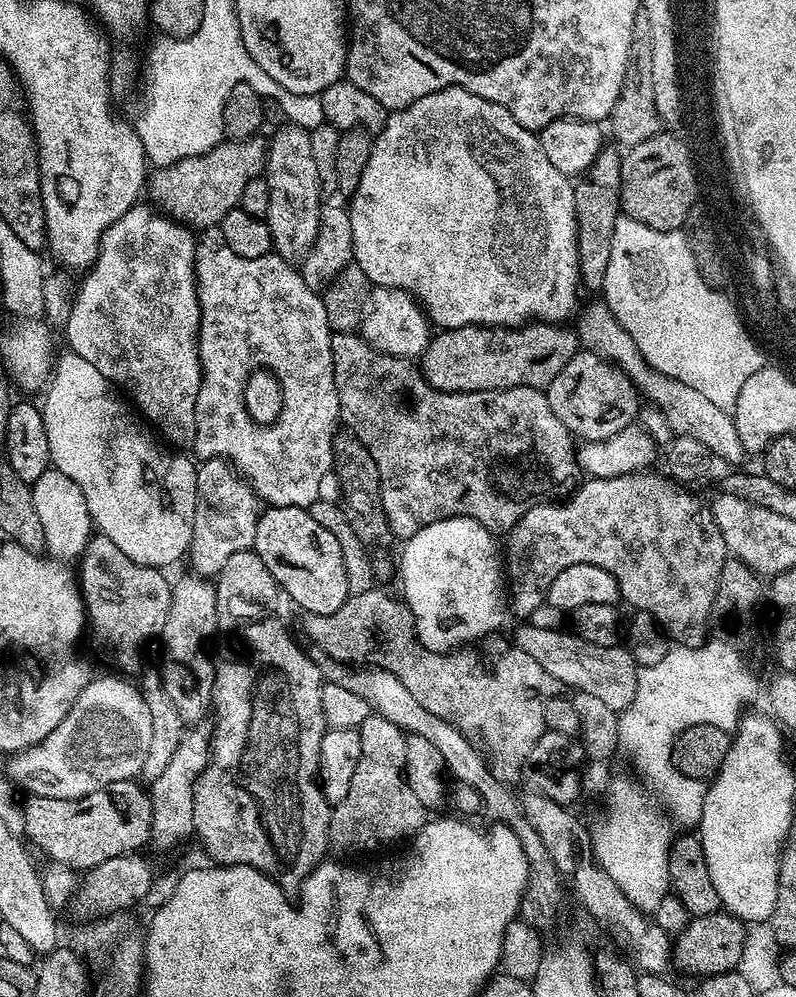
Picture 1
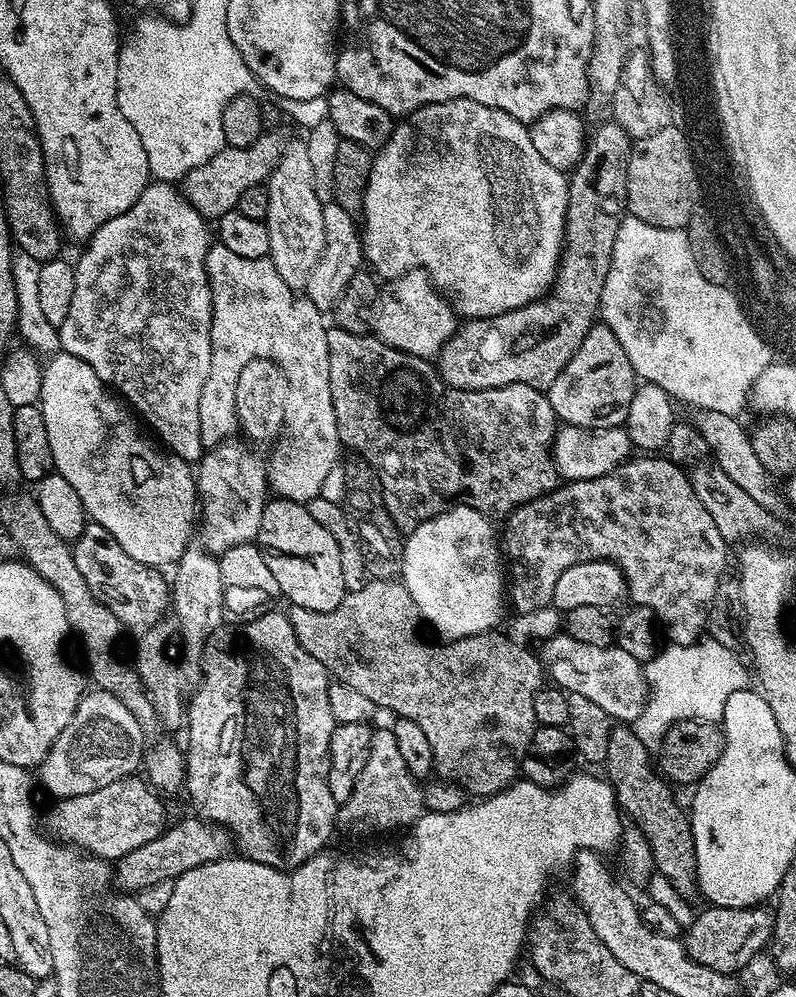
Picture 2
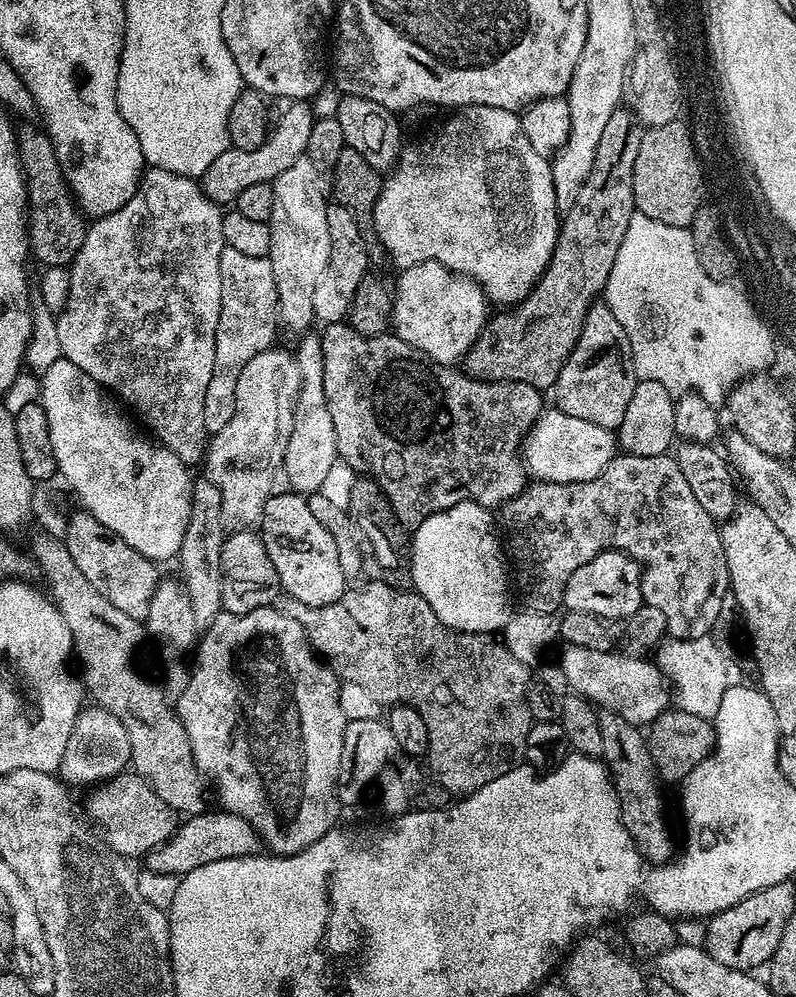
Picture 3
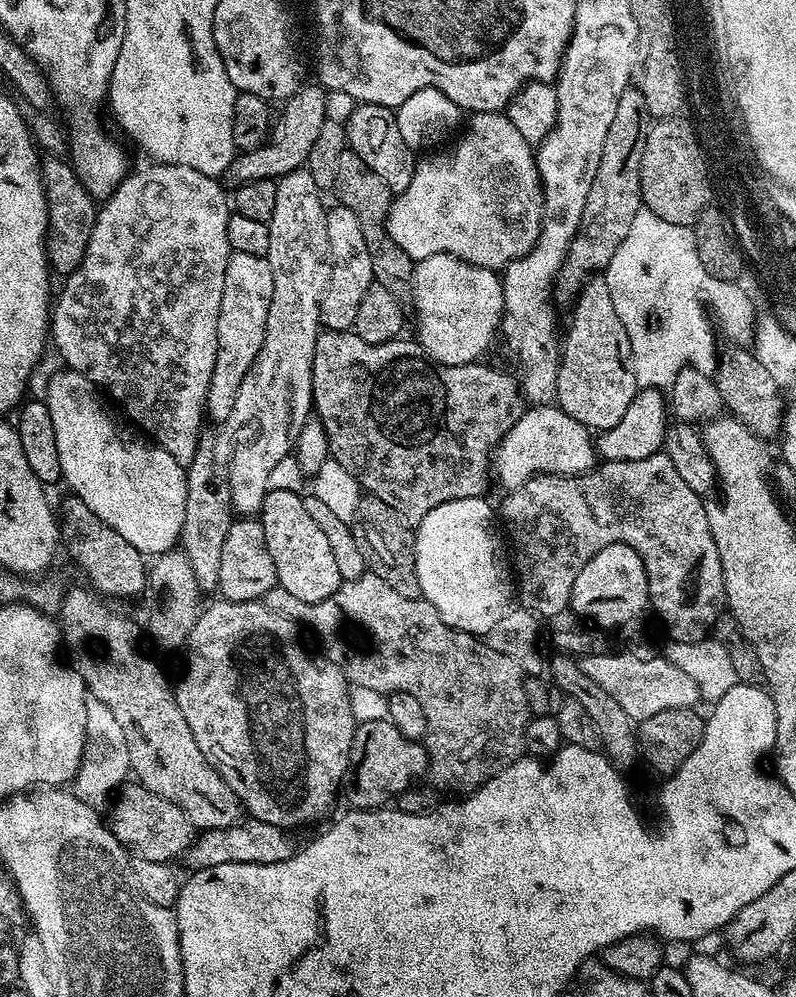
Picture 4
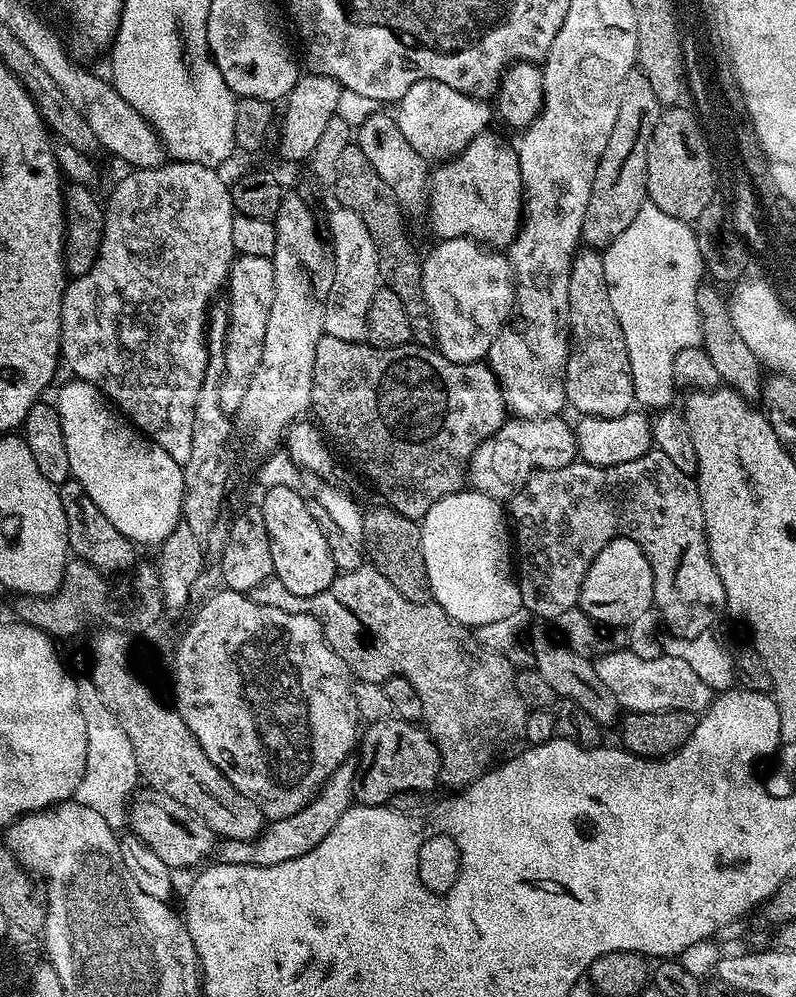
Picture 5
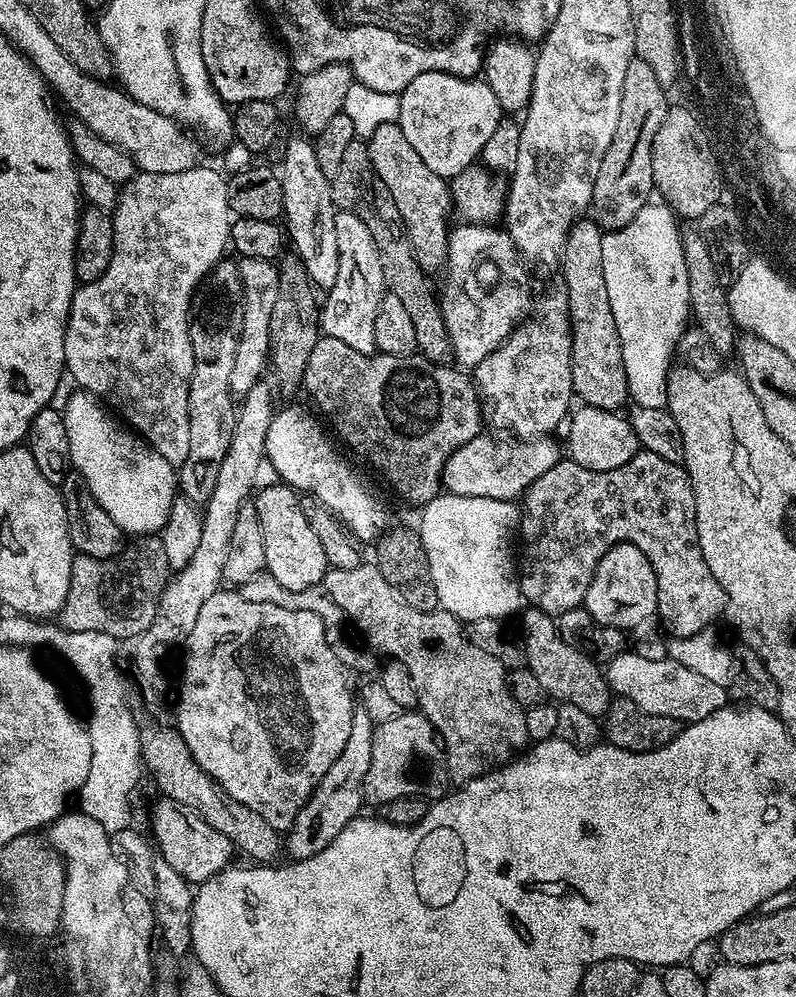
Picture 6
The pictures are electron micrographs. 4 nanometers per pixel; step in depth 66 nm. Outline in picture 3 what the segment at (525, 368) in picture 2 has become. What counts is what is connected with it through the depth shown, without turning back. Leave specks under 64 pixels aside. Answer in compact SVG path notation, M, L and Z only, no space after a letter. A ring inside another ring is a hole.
M618 107L614 110L614 114L610 114L606 127L602 130L602 138L598 141L594 166L586 182L582 182L582 190L578 190L578 198L574 198L572 205L563 213L560 231L556 234L554 254L540 281L525 300L520 301L511 310L501 311L504 312L501 316L493 315L464 355L462 368L472 379L517 380L533 384L541 390L551 389L555 385L566 358L570 358L582 334L582 326L586 322L586 314L590 306L603 293L606 282L610 278L610 270L614 270L614 258L618 258L618 246L622 246L622 238L626 238L626 226L630 226L630 218L636 212L632 183L634 158L638 158L638 142L641 135L642 125L627 107Z

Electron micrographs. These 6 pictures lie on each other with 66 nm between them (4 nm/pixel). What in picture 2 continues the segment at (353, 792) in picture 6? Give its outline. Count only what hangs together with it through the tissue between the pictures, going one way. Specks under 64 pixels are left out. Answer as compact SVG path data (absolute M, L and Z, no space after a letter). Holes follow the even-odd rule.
M188 814L181 824L176 824L173 828L172 825L165 827L160 836L154 838L154 842L146 842L146 846L138 846L138 850L130 850L130 854L115 861L114 884L125 893L135 894L146 886L154 886L154 882L175 882L182 874L186 874L186 870L225 859L233 848L234 841L225 828Z

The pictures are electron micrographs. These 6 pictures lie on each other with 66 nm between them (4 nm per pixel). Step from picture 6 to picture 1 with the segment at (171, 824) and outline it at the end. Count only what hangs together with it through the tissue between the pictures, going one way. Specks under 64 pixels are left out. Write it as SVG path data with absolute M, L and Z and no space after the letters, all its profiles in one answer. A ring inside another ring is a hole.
M135 779L118 781L114 785L116 804L112 801L111 791L90 793L80 800L59 800L58 798L38 797L29 795L28 801L22 804L22 820L24 816L24 832L28 840L44 856L49 856L56 866L69 870L87 870L96 868L110 858L136 854L140 847L152 839L152 798L147 791L139 788Z

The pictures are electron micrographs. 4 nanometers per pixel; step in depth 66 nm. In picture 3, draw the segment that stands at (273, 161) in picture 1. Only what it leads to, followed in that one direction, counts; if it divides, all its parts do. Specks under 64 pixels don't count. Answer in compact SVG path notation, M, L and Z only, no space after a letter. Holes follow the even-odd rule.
M302 155L294 166L282 170L282 174L271 183L274 210L268 220L270 250L266 258L274 270L276 319L283 331L285 328L297 334L307 333L311 329L308 327L314 324L314 290L325 276L330 260L330 235L326 226L328 204L316 180L319 179L314 162Z

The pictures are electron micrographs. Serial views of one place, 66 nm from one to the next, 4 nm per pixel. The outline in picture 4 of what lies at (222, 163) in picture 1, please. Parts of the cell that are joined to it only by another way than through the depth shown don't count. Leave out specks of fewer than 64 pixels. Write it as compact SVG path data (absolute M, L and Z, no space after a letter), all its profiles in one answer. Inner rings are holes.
M305 83L294 95L283 101L284 113L278 116L268 137L268 143L263 144L253 152L240 152L230 165L230 176L236 182L246 180L274 180L290 174L296 168L307 165L308 155L319 131L322 130L327 114L326 92L319 83Z

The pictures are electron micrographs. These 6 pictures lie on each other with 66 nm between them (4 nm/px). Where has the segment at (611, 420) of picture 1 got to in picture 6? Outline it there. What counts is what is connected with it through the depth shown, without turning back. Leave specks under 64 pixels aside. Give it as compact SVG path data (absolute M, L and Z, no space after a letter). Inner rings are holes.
M581 218L568 229L568 237L560 252L558 272L564 275L562 286L568 295L568 319L572 326L572 390L585 405L616 412L629 403L626 370L622 362L622 346L618 342L618 326L614 326L614 313L610 311L610 298L606 295L606 276L602 274L602 229L595 220Z

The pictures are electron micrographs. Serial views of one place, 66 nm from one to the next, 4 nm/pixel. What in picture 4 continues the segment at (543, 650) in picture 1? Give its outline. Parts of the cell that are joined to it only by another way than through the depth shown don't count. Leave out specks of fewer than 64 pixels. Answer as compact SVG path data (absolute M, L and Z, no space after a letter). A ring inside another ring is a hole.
M628 650L614 652L602 656L585 656L580 660L580 665L585 674L598 682L602 690L606 690L606 694L611 694L617 700L618 706L630 714L632 721L645 720L650 718L650 714L658 714L662 710L696 708L701 703L702 697L694 678L690 678L688 672L683 672L663 655L643 660L634 658Z

